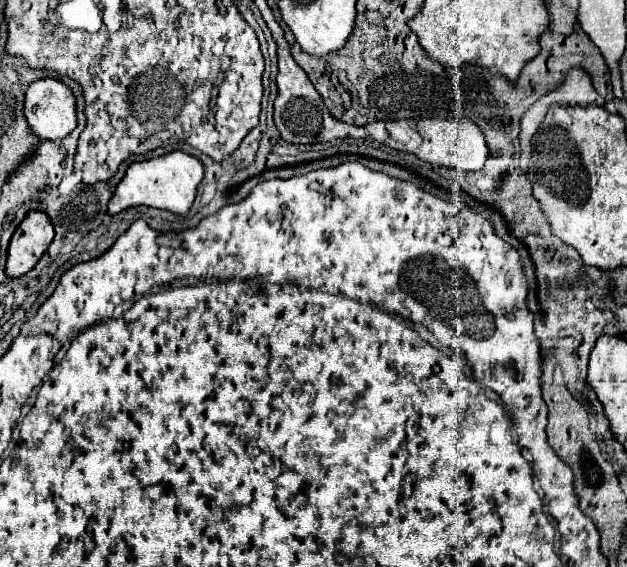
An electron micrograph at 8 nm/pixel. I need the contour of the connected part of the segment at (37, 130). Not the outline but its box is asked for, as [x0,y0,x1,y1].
[24,77,76,141]

